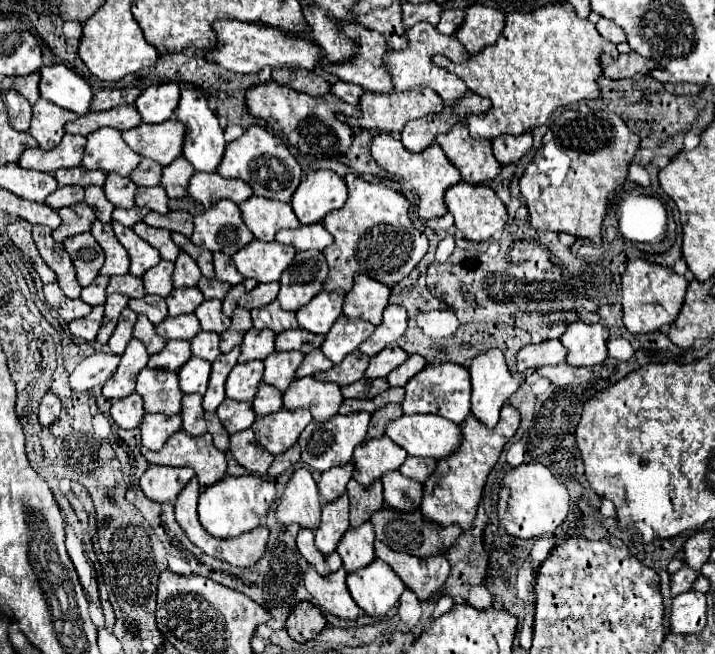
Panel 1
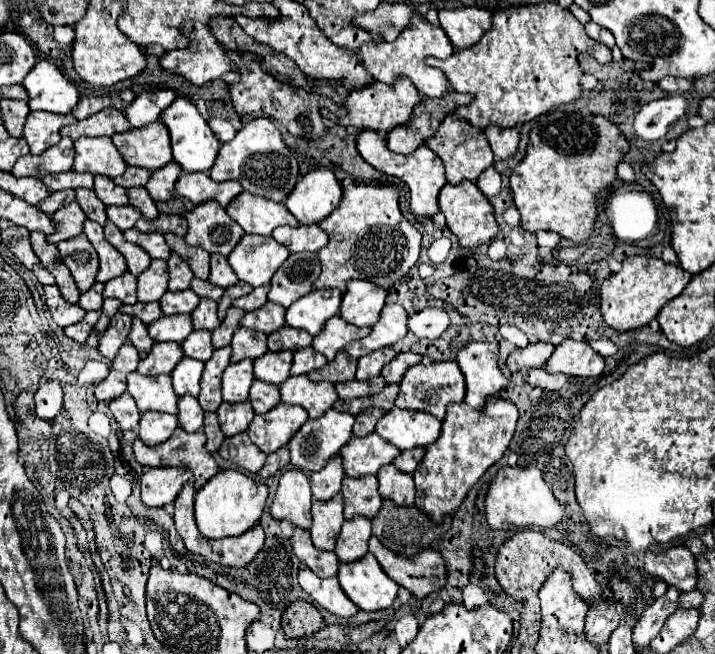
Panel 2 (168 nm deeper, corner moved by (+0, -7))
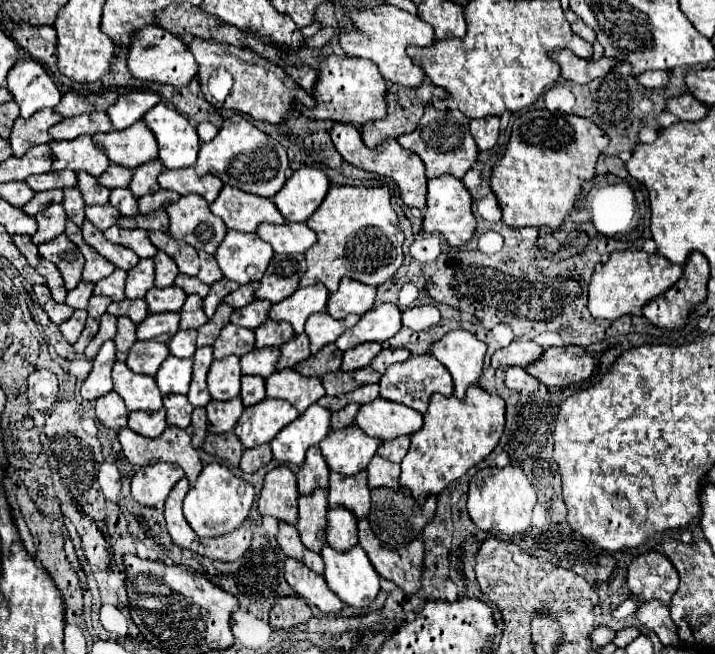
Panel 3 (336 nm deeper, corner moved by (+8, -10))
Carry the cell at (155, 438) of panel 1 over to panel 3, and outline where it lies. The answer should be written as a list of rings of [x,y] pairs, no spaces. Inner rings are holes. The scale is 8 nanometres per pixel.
[[[161,408],[155,414],[149,412],[131,412],[129,414],[129,428],[145,438],[159,438],[159,434],[163,434],[163,430],[167,428],[165,422],[165,410]]]

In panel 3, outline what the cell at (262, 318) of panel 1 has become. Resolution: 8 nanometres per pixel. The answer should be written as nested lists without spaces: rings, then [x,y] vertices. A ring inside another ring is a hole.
[[[255,300],[255,302],[251,302],[251,306],[245,306],[243,310],[235,310],[231,314],[231,322],[235,326],[243,326],[243,328],[255,330],[265,320],[269,320],[269,310],[271,310],[271,302]]]

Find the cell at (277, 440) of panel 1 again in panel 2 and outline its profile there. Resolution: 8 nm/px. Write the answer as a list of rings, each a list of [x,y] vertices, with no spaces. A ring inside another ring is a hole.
[[[279,403],[265,415],[255,415],[247,433],[263,453],[271,453],[287,445],[287,441],[299,431],[305,421],[307,411],[303,407]]]

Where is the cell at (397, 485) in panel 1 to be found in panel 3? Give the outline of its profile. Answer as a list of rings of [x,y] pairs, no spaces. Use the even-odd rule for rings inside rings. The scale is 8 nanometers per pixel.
[[[375,456],[371,460],[371,464],[367,466],[367,474],[369,474],[369,488],[391,488],[391,490],[399,490],[399,464],[387,462],[379,456]]]

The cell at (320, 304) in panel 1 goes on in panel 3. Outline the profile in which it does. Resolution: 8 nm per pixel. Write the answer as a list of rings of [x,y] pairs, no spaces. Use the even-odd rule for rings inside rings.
[[[323,284],[299,288],[283,302],[273,304],[269,316],[275,322],[281,322],[281,320],[289,322],[293,326],[293,330],[297,334],[301,334],[303,326],[311,314],[327,310],[327,300],[329,300],[329,292]]]

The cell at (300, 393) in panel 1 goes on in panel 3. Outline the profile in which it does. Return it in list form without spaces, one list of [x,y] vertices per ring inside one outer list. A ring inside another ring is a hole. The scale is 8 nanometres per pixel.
[[[283,370],[271,374],[267,382],[267,396],[287,400],[301,414],[325,396],[325,388],[319,378],[303,378],[295,370]]]

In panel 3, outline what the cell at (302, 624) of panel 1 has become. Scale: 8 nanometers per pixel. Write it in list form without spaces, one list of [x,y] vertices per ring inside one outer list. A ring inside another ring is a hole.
[[[289,596],[289,598],[281,598],[271,614],[269,614],[269,626],[273,630],[277,628],[293,628],[297,624],[303,624],[311,618],[311,608],[307,606],[307,602],[303,598],[297,596]]]

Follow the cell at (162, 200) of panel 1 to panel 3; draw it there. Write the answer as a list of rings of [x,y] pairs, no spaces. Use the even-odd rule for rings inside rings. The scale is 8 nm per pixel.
[[[115,188],[115,190],[111,190],[109,204],[115,206],[123,216],[135,216],[135,214],[139,214],[137,198],[131,194],[129,188]]]

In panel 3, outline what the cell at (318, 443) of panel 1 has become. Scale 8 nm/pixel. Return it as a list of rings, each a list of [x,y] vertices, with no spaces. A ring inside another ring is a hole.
[[[311,404],[279,438],[273,438],[273,458],[283,464],[303,466],[305,454],[331,432],[331,410]]]

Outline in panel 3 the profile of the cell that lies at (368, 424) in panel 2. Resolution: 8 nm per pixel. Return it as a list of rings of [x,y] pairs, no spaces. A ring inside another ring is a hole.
[[[349,404],[349,406],[345,406],[343,410],[333,412],[333,418],[331,418],[331,430],[343,430],[343,428],[347,428],[347,426],[353,426],[359,408],[361,408],[359,404]]]

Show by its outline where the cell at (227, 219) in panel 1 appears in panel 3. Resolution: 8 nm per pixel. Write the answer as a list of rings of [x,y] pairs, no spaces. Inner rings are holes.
[[[187,194],[169,204],[165,210],[171,220],[171,238],[183,240],[195,250],[205,250],[207,254],[217,252],[221,240],[227,234],[227,226],[221,218],[211,214],[209,202],[205,198]]]

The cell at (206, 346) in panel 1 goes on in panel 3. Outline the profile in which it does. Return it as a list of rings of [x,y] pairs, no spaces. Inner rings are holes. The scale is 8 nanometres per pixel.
[[[179,330],[171,340],[169,340],[169,350],[177,358],[193,358],[197,346],[195,346],[197,330]]]

